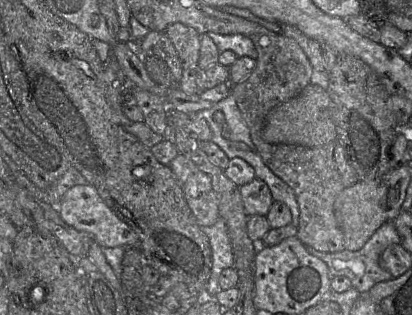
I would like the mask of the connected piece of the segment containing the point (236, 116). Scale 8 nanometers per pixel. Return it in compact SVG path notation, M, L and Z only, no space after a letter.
M232 94L220 102L214 103L213 111L213 118L215 121L219 124L223 124L222 134L223 130L231 131L231 141L243 142L250 147L254 147L250 136L250 129L246 124Z

